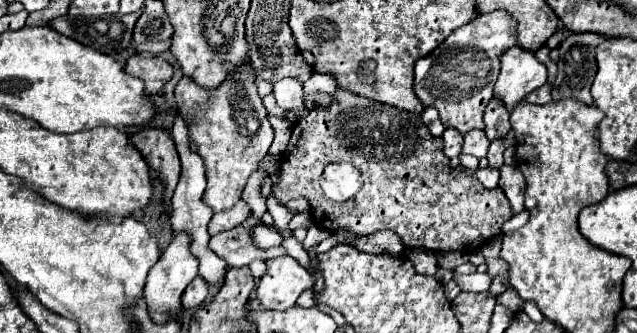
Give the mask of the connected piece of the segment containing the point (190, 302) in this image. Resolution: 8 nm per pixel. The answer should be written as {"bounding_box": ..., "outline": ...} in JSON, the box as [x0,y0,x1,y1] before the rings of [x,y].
{"bounding_box":[182,276,210,308],"outline":[[[196,276],[196,278],[186,286],[186,290],[184,290],[184,294],[182,294],[182,308],[198,308],[198,306],[206,300],[208,290],[210,290],[208,282],[206,282],[204,278]]]}

